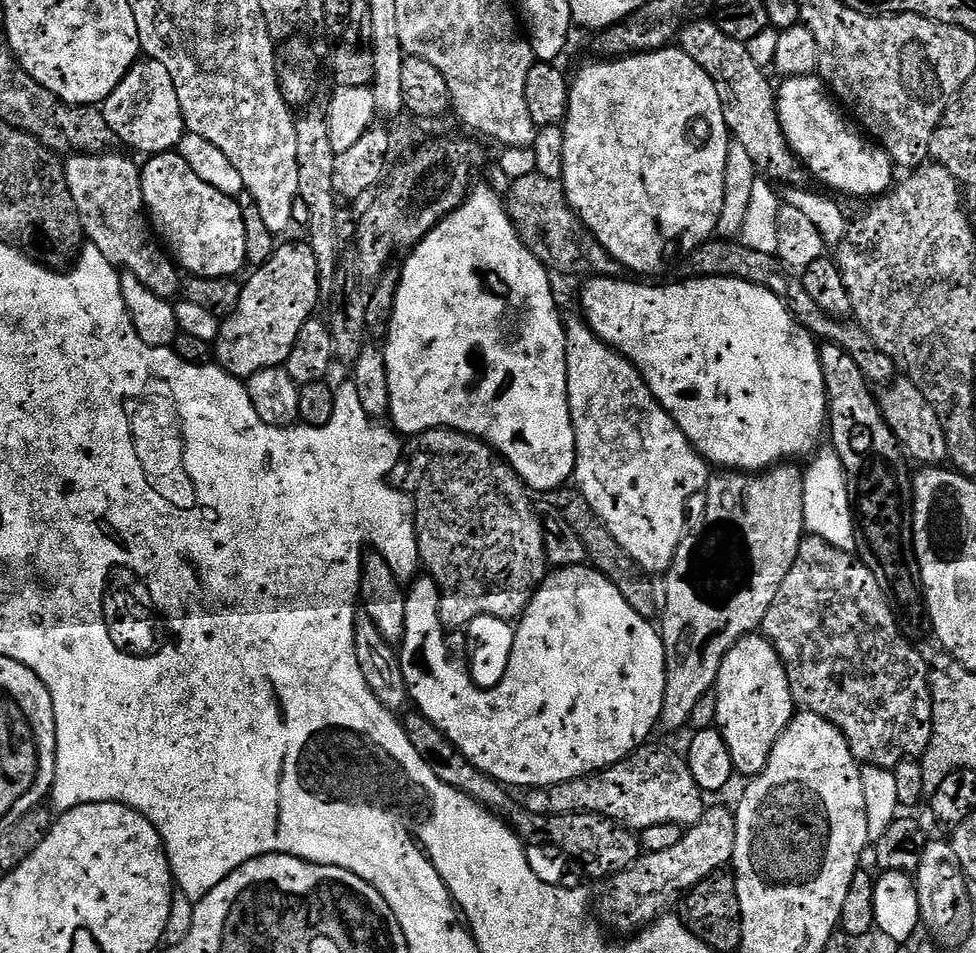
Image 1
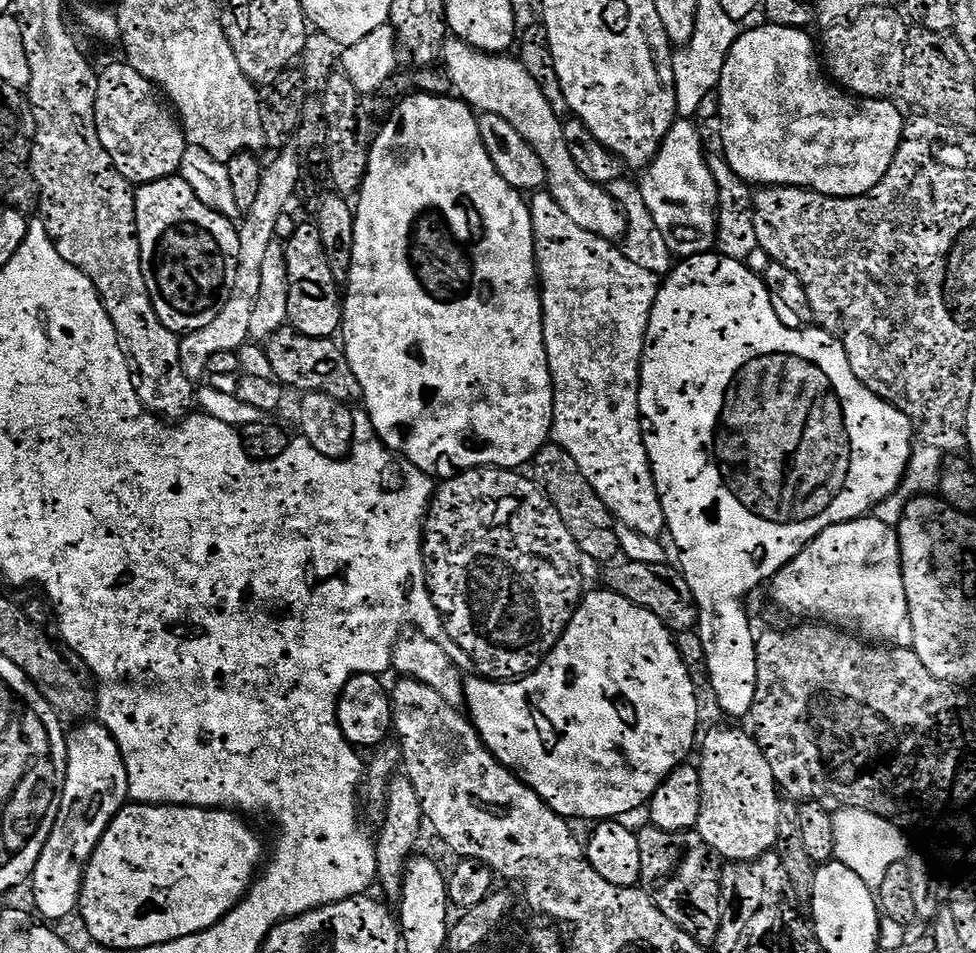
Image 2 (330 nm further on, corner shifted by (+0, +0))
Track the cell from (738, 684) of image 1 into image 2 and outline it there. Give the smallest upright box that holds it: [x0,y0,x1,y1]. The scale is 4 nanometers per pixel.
[695,728,782,862]

